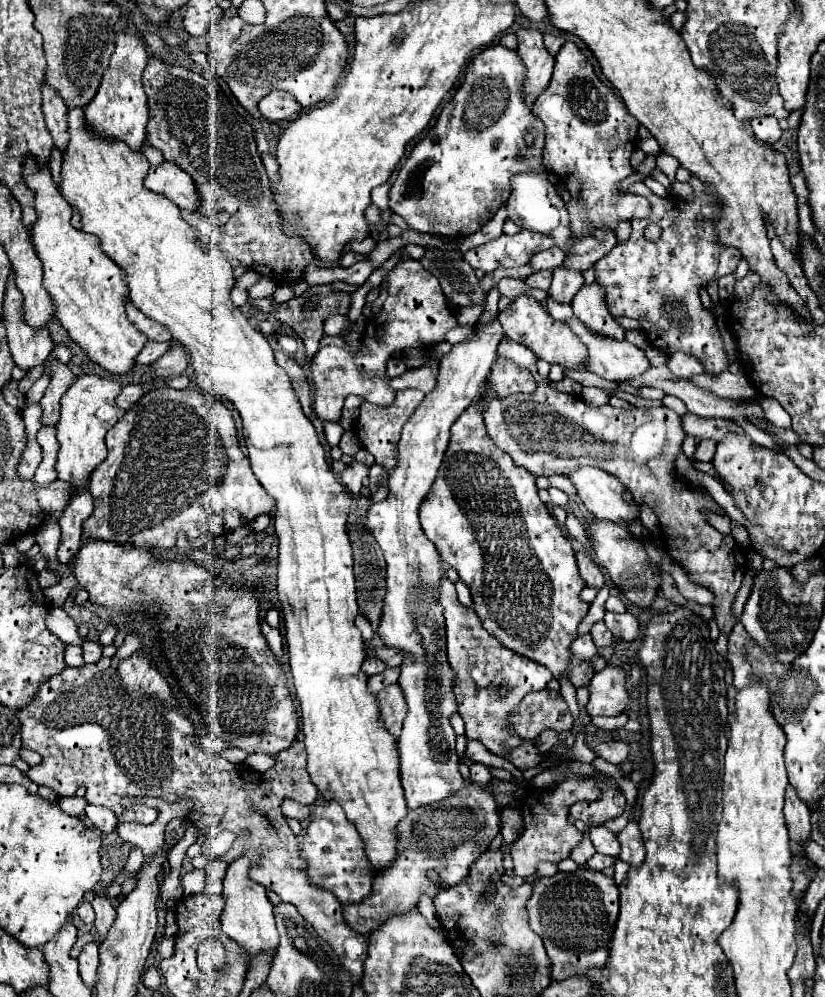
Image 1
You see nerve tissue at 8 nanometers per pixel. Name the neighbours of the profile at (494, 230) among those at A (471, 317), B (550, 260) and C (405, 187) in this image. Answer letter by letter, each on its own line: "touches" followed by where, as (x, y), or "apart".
A: apart
B: apart
C: touches (482, 225)

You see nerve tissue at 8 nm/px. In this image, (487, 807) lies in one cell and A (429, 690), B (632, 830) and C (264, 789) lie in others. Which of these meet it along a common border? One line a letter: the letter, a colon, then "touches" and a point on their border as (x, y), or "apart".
A: touches (439, 800)
B: apart
C: touches (348, 923)

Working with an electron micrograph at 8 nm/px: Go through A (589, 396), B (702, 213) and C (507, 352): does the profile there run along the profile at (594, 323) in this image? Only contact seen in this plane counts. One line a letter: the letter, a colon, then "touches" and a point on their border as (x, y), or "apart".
A: apart
B: touches (605, 298)
C: apart

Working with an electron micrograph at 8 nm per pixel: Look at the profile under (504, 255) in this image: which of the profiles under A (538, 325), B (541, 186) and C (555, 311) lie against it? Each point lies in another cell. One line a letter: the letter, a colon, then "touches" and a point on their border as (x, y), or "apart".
A: apart
B: touches (543, 233)
C: apart

